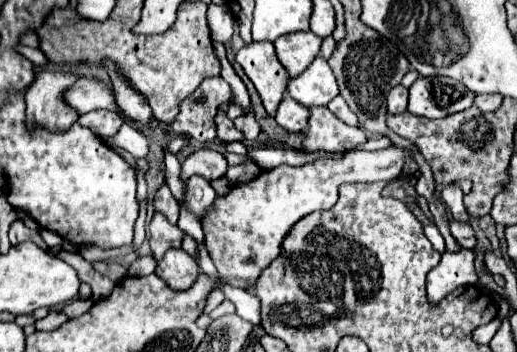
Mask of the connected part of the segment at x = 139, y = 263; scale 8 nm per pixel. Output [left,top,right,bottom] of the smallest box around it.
[129,257,157,277]

